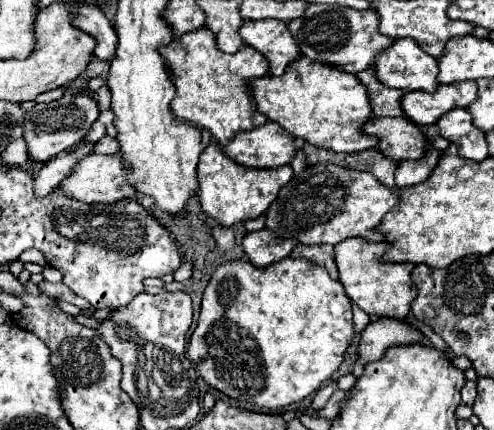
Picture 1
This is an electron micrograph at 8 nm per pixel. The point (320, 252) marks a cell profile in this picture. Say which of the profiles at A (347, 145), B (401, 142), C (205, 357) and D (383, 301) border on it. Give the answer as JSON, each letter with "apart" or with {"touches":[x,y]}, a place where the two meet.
{"A":"apart","B":"apart","C":{"touches":[317,264]},"D":{"touches":[335,262]}}

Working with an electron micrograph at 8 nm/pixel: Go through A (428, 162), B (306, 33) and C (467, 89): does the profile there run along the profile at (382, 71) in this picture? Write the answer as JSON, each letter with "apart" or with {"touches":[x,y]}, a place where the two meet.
{"A":"apart","B":{"touches":[383,51]},"C":{"touches":[424,88]}}

